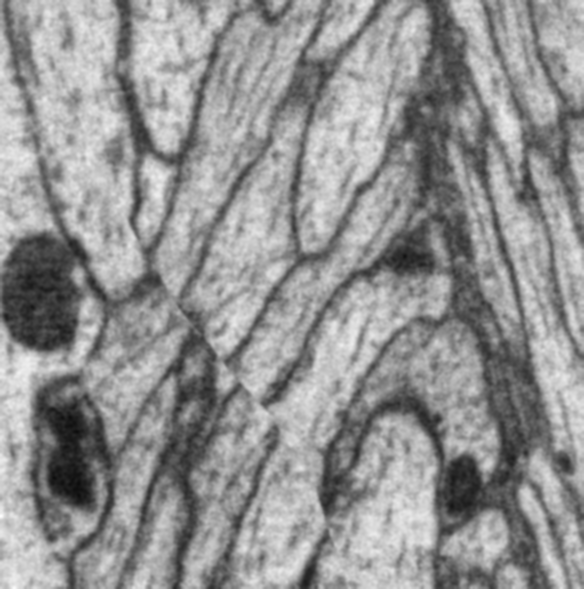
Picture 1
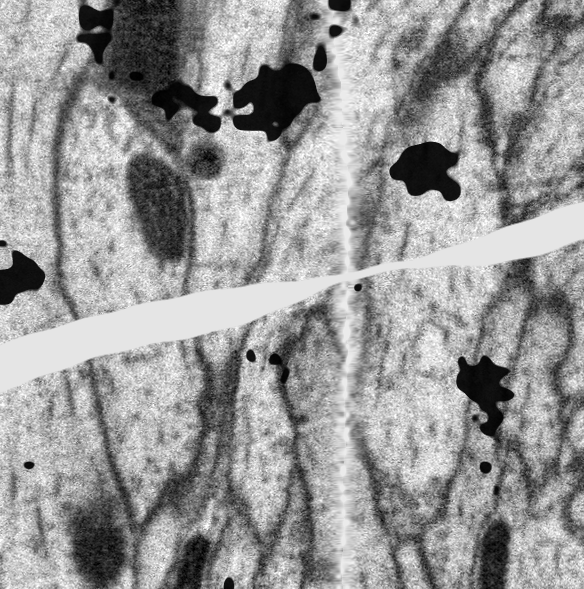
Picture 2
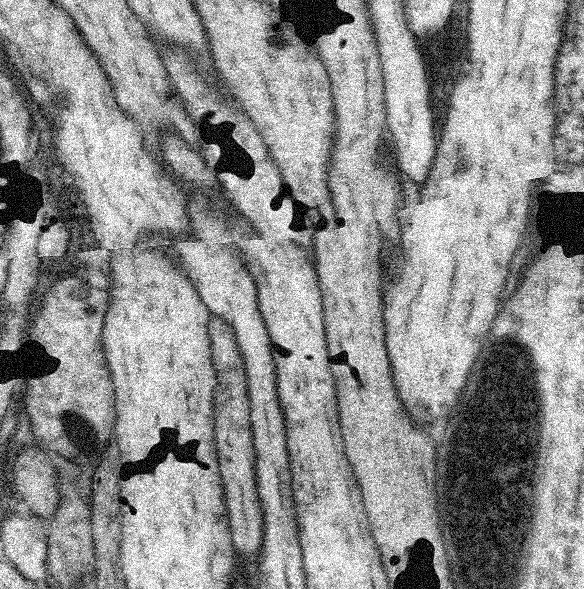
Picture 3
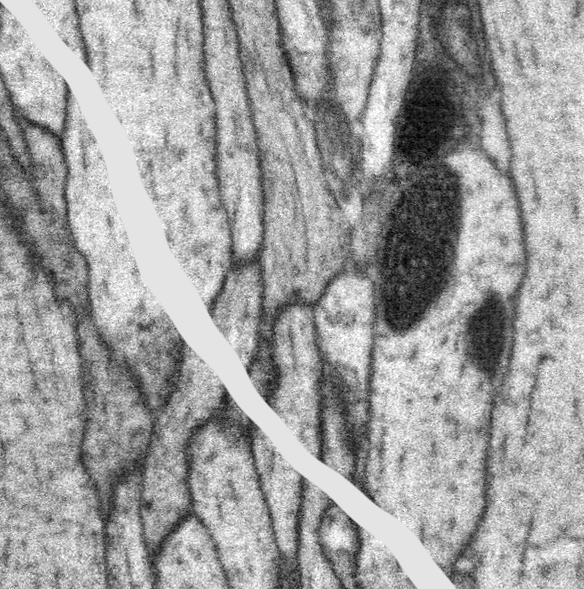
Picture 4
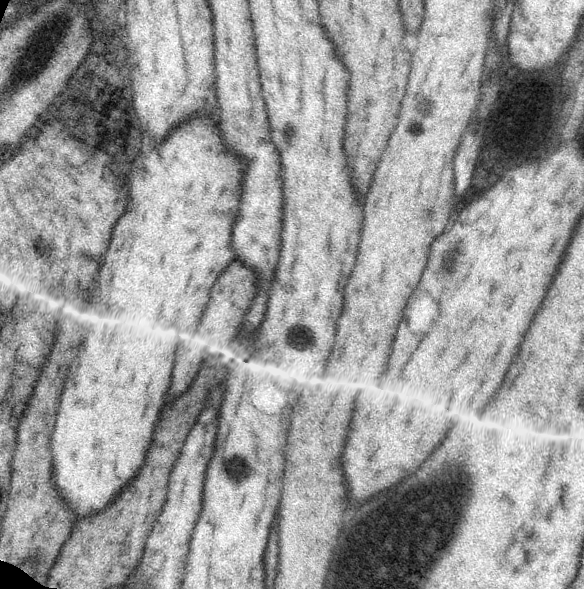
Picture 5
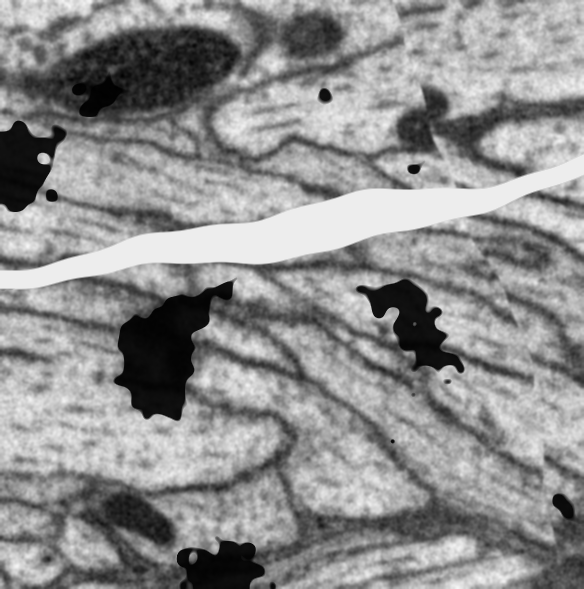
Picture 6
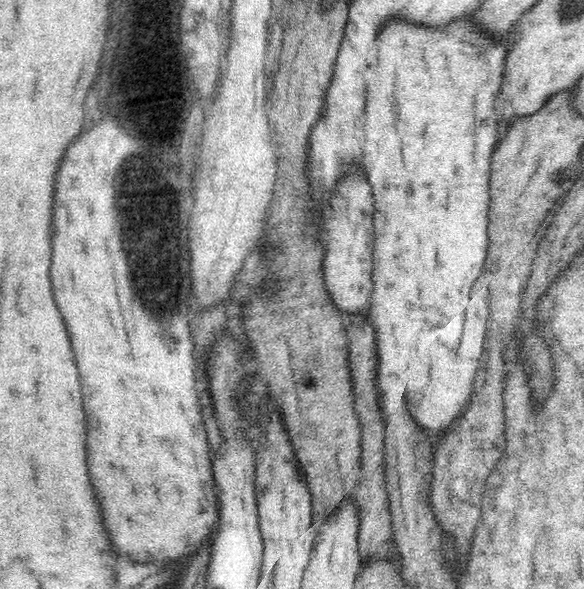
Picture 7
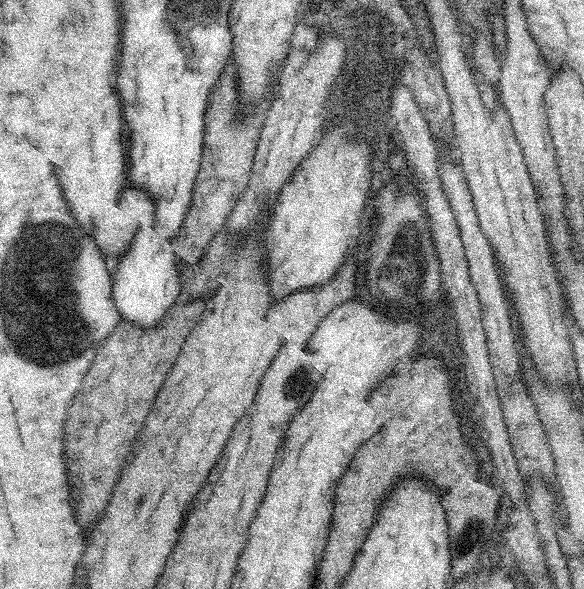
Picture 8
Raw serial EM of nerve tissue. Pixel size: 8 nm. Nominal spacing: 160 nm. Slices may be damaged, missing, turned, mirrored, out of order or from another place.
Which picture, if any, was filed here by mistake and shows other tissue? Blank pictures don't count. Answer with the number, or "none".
none

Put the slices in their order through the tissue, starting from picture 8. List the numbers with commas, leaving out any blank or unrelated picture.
8, 1, 6, 3, 5, 2, 7, 4

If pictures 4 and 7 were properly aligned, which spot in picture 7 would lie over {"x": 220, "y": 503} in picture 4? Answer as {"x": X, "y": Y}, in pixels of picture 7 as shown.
{"x": 362, "y": 489}

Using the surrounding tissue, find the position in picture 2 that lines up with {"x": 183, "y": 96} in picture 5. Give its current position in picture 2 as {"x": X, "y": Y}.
{"x": 472, "y": 143}

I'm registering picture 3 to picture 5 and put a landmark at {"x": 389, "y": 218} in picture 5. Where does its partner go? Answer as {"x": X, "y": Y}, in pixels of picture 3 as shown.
{"x": 348, "y": 180}

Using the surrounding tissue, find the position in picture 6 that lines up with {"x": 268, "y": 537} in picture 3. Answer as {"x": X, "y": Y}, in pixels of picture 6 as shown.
{"x": 60, "y": 323}

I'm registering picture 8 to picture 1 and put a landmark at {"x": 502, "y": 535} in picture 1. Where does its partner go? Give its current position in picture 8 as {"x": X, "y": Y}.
{"x": 520, "y": 555}

